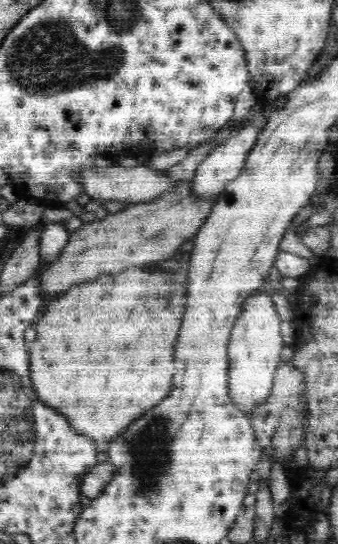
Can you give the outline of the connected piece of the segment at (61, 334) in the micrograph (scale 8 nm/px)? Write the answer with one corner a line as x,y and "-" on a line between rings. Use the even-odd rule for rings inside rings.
128,268
122,274
102,274
98,280
74,286
62,298
54,300
46,308
40,322
36,324
35,330
38,332
38,338
36,338
36,342
32,341
32,344
27,344
28,353
30,353
31,386
34,388
36,398
42,401
42,404
54,409
54,412
66,417
74,432
84,434
84,436
97,442
100,440
100,443
102,443
102,440
108,440
108,438
114,438
116,434
120,434
132,420
136,420
138,416
142,416
152,406
156,406
162,398
168,396
168,392
172,388
172,376
174,376
174,346
176,346
176,340
178,340
178,330
180,330
180,322
182,322
182,316
184,316
184,304
186,304
187,278
183,276
182,272
172,274
172,272
165,271
169,270
144,272
142,268
-
134,300
148,302
148,304
142,304
140,310
134,310
134,306
130,306
130,304
104,304
104,302
134,302

